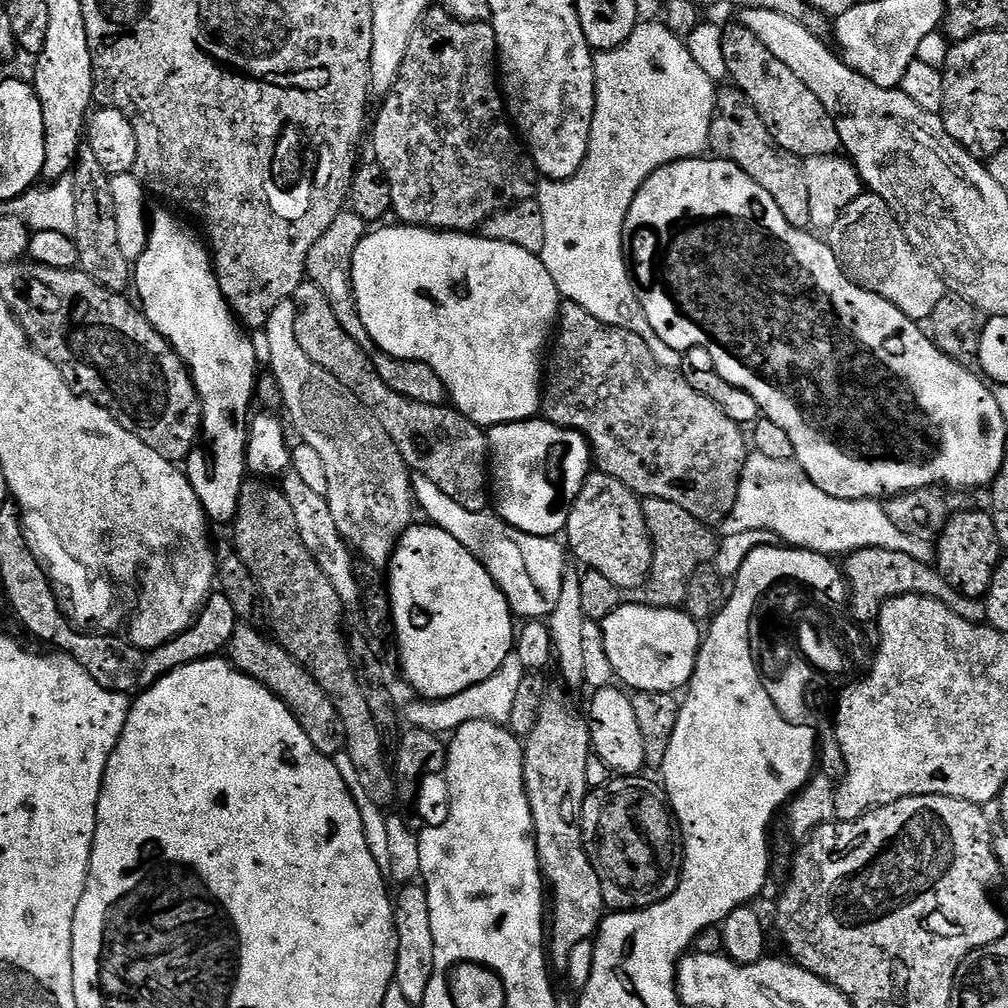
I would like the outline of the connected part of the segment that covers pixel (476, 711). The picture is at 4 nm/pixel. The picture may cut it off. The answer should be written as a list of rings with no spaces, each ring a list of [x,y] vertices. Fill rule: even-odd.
[[[513,652],[509,655],[502,666],[495,671],[486,682],[475,684],[458,695],[442,700],[426,700],[418,698],[402,710],[402,716],[407,720],[409,727],[430,730],[439,736],[455,732],[466,722],[470,721],[492,721],[495,724],[507,725],[512,714],[512,704],[526,673],[518,654]],[[448,732],[447,734],[445,734]]]

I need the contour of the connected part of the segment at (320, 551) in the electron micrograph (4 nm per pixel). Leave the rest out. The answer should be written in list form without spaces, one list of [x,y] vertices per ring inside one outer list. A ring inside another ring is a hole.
[[[293,470],[283,477],[280,489],[289,502],[290,508],[294,510],[299,537],[302,538],[303,545],[310,550],[310,554],[318,562],[318,566],[321,566],[322,572],[334,586],[334,590],[337,591],[339,600],[344,606],[350,610],[354,606],[357,607],[360,604],[361,587],[355,575],[356,564],[352,562],[354,554],[342,538],[338,526],[335,525],[334,514],[330,511],[327,497],[315,493],[306,485],[300,474]]]

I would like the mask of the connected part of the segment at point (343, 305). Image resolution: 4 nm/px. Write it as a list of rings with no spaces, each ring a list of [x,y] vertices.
[[[353,210],[341,212],[334,218],[326,234],[322,234],[318,242],[314,242],[314,250],[310,250],[308,255],[307,279],[324,291],[326,298],[332,303],[338,322],[346,330],[346,334],[350,334],[350,338],[354,338],[354,342],[358,342],[361,350],[372,359],[378,378],[382,378],[382,382],[386,382],[390,390],[414,402],[443,405],[449,399],[448,388],[429,364],[424,363],[423,360],[399,360],[386,354],[370,338],[366,326],[362,326],[356,306],[356,291],[352,288],[352,259],[354,250],[358,250],[358,242],[362,242],[364,235],[366,235],[364,219]]]

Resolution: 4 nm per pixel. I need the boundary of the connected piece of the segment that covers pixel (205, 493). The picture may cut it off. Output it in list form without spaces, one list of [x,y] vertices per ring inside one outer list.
[[[160,212],[156,217],[153,215],[150,229],[145,253],[134,264],[134,292],[136,288],[137,294],[140,295],[139,303],[142,305],[144,317],[155,326],[158,334],[162,334],[172,343],[172,349],[187,364],[196,393],[200,395],[200,402],[204,406],[202,425],[204,441],[197,443],[188,455],[186,461],[188,481],[194,486],[194,494],[198,494],[200,504],[204,507],[204,515],[209,521],[216,523],[217,520],[220,524],[231,525],[236,519],[236,511],[240,508],[240,491],[246,482],[246,453],[250,423],[248,407],[252,404],[252,395],[255,392],[257,395],[258,392],[256,348],[218,286],[214,260],[205,241],[201,237],[200,241],[190,229],[183,228],[168,212]]]

